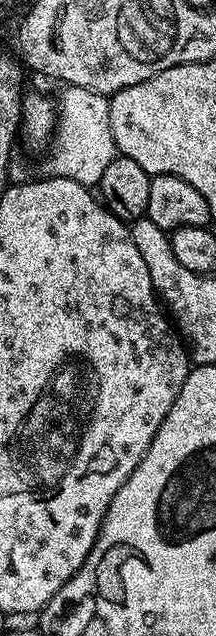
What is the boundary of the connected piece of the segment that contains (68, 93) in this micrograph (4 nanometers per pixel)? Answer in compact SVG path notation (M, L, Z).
M69 85L63 86L62 100L57 100L58 130L56 142L49 152L50 160L46 167L51 176L60 179L71 179L93 188L94 177L92 173L104 173L104 169L96 167L104 155L104 131L102 131L102 113L110 111L110 100L105 95L97 95L88 89L80 89Z

